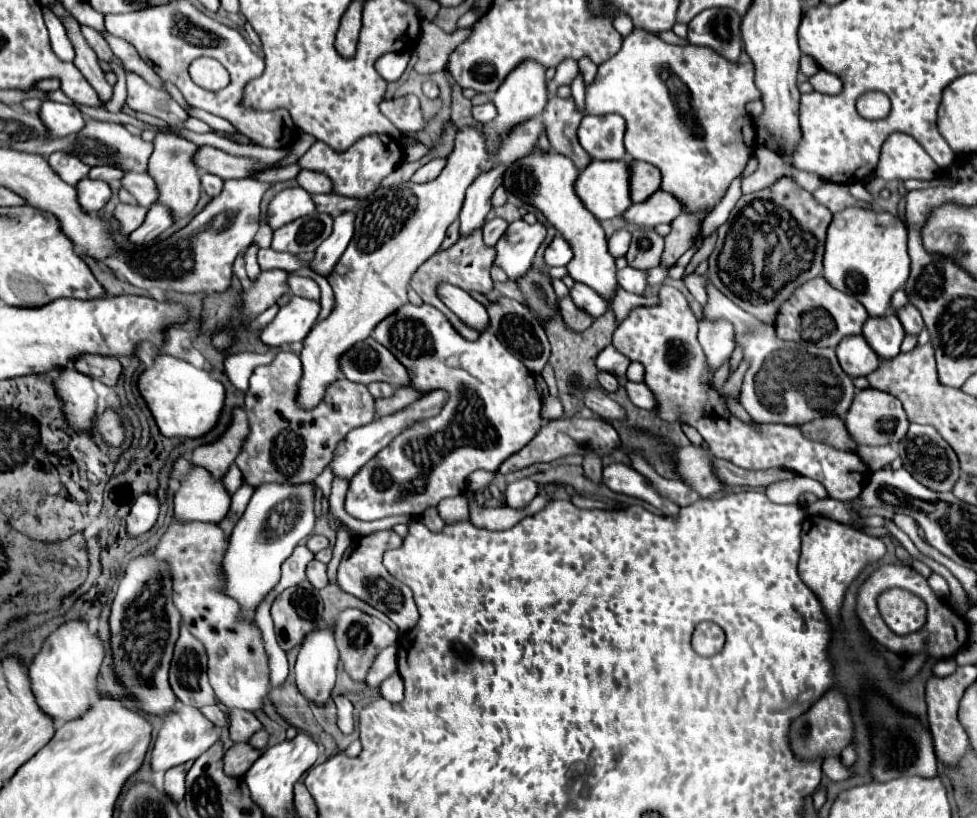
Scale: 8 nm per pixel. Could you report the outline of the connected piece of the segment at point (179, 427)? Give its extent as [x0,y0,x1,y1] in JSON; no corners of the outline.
[138,354,224,438]

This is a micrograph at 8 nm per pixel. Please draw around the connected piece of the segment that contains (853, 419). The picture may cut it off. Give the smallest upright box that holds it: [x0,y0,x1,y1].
[846,388,908,446]

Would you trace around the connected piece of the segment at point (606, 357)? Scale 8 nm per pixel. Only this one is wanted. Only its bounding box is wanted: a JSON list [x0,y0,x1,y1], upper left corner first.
[596,346,630,378]

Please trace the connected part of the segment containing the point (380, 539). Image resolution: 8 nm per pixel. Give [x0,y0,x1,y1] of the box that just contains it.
[338,534,419,633]

